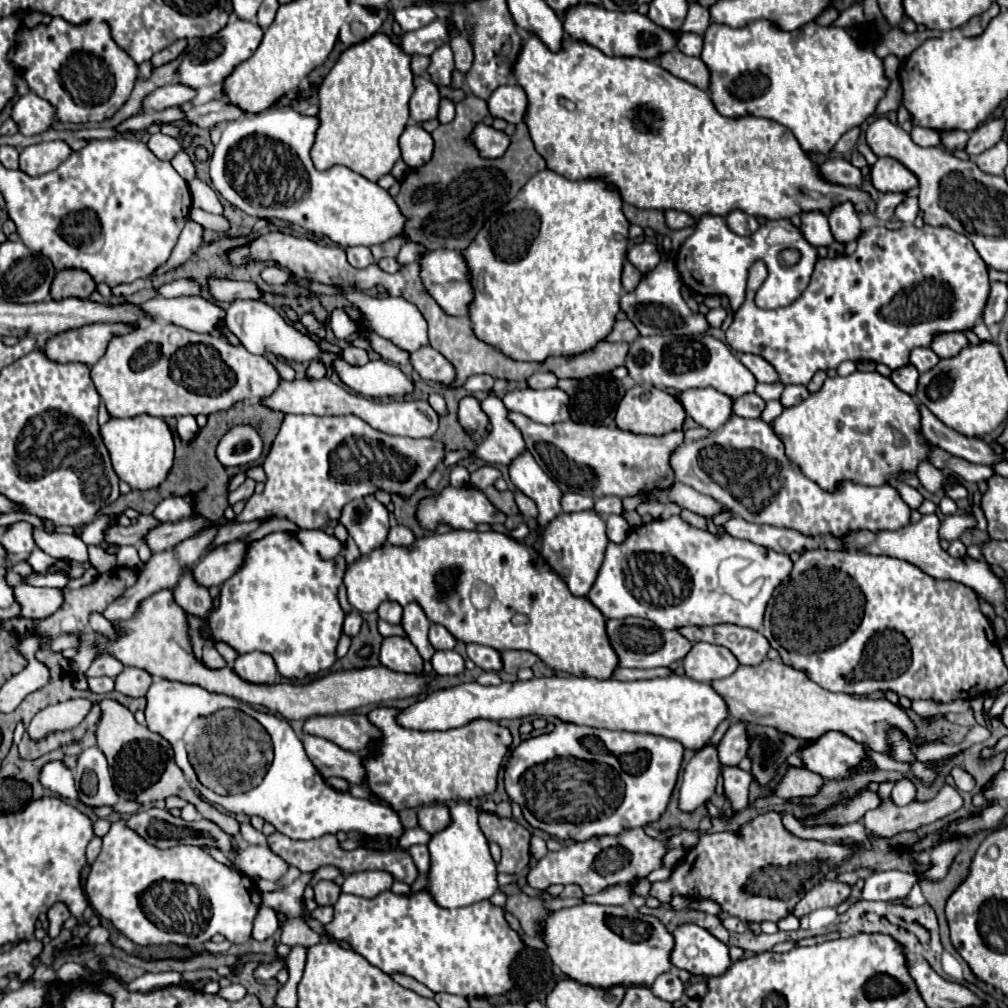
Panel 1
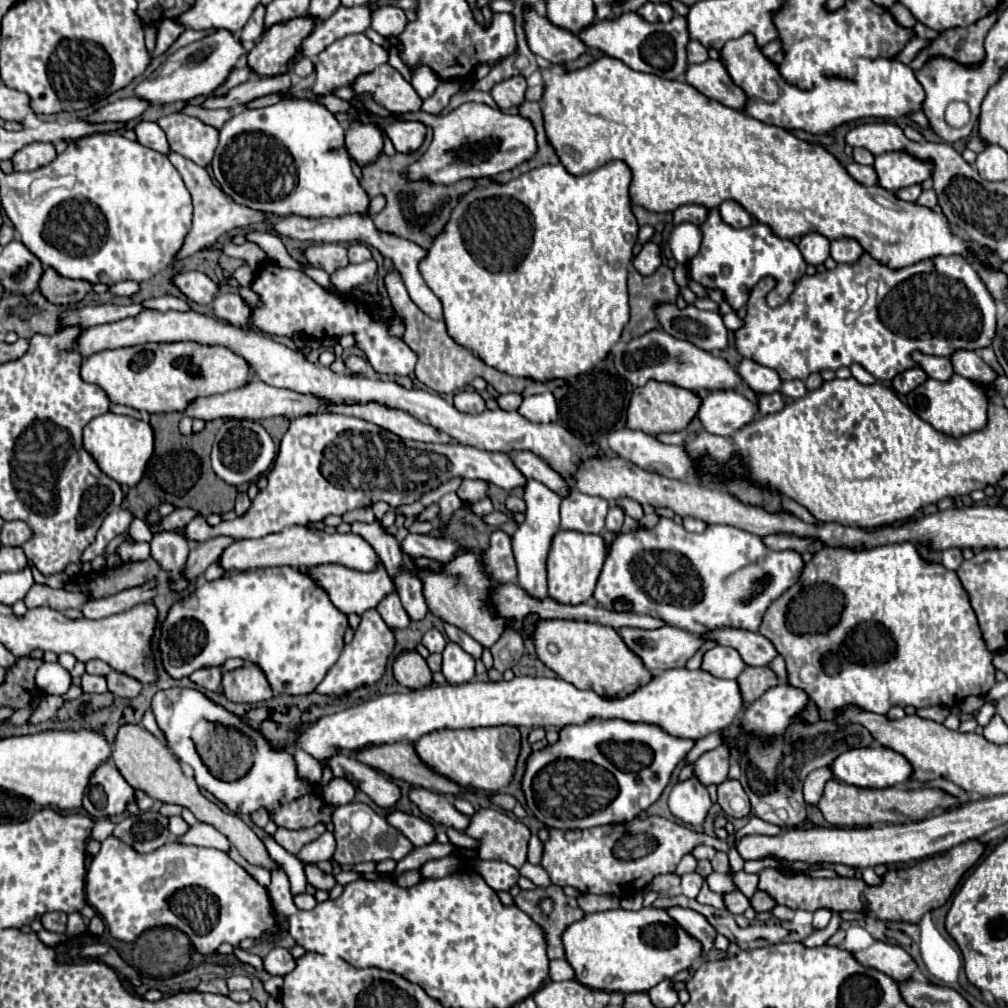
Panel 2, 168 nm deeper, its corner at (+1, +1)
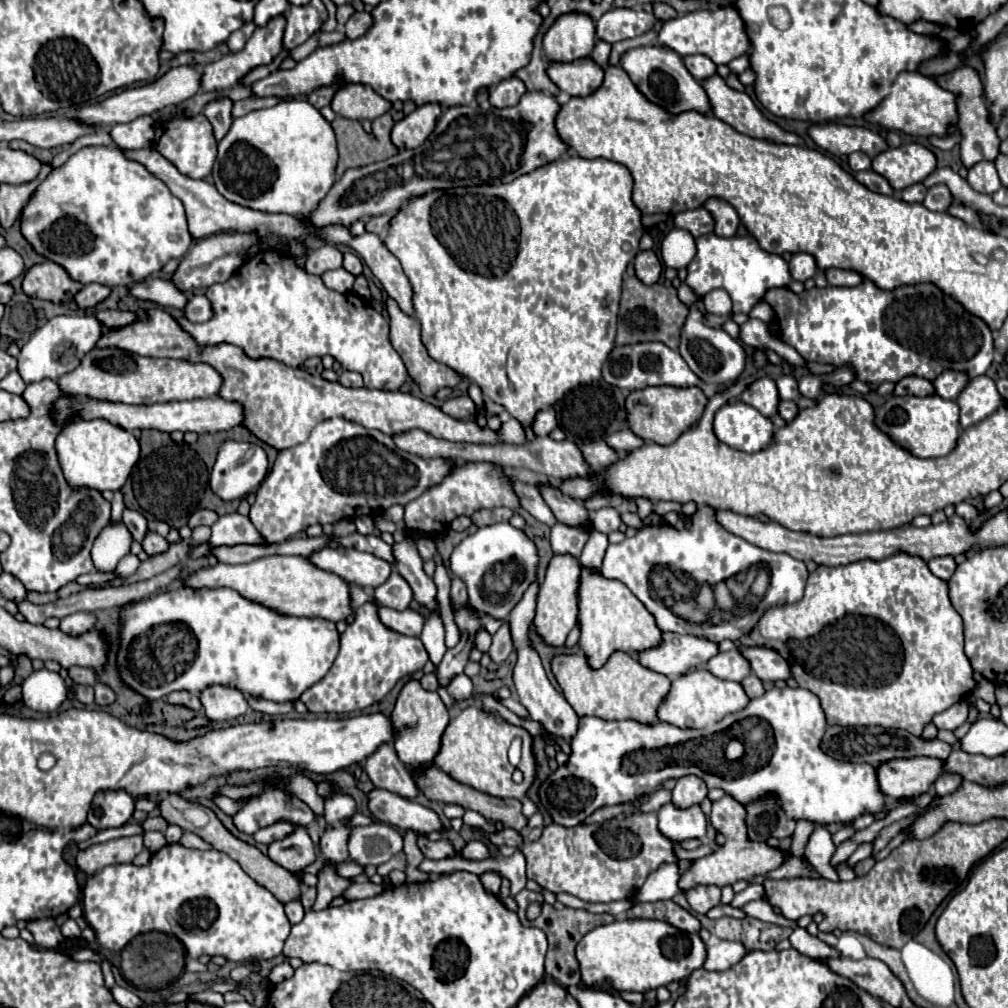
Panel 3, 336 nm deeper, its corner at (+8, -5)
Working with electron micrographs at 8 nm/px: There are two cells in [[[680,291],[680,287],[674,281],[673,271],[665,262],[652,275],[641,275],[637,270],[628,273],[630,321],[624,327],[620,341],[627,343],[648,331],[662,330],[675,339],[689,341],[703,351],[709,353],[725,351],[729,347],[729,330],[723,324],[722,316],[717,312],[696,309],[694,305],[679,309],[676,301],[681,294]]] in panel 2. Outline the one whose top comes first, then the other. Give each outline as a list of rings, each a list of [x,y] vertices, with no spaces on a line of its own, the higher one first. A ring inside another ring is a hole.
[[[663,262],[652,275],[641,275],[637,270],[628,273],[628,303],[630,306],[630,321],[624,327],[620,341],[627,343],[632,339],[652,330],[662,330],[656,311],[661,304],[676,304],[681,294],[680,287],[674,281],[673,271]]]
[[[661,304],[656,314],[662,331],[675,339],[689,341],[709,353],[729,347],[729,330],[717,312],[696,309],[694,305],[679,309],[676,304]]]

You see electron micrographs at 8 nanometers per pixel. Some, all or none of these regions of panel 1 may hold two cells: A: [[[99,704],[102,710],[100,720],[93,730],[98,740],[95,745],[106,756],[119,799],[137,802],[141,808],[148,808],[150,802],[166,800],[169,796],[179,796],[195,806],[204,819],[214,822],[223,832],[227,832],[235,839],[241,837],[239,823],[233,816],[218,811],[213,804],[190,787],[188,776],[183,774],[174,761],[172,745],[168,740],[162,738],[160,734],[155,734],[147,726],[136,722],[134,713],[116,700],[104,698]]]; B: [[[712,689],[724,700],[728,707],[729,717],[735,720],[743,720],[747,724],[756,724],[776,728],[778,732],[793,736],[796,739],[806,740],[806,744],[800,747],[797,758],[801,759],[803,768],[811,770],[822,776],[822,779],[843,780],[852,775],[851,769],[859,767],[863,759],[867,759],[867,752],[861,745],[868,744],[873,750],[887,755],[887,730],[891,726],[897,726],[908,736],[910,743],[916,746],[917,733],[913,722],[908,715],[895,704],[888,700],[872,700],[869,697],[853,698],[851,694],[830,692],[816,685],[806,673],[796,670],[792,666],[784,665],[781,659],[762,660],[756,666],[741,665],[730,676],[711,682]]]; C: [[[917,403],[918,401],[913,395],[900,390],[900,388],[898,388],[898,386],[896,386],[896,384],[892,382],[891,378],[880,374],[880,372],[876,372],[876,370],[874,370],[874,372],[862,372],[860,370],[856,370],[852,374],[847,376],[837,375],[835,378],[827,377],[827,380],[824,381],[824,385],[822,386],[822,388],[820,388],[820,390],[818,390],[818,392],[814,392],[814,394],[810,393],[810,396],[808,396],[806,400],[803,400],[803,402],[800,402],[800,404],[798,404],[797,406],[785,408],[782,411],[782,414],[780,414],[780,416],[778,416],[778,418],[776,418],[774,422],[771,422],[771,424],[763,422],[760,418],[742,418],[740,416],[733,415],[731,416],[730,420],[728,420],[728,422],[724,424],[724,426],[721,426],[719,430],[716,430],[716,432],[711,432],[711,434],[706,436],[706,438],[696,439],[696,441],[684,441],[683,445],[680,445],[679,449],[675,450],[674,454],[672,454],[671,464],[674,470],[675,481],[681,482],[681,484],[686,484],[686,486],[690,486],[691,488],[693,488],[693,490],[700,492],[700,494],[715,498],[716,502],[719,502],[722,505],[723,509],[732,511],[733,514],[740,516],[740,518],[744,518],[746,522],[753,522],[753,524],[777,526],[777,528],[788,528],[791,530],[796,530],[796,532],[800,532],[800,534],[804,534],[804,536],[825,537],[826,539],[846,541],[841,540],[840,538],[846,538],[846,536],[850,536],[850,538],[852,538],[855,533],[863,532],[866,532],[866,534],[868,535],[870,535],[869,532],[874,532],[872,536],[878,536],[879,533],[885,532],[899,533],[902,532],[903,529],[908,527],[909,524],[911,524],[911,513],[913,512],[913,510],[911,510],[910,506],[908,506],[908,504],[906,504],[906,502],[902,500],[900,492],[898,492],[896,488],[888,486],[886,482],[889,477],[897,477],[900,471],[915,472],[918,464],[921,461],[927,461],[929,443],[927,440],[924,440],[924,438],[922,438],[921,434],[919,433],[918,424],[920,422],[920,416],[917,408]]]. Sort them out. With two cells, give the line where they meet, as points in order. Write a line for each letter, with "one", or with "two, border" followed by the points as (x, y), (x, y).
A: one
B: two, border (807, 741), (824, 731), (834, 730), (845, 733), (861, 743)
C: two, border (771, 424), (785, 453), (823, 489), (833, 489), (842, 479), (867, 485), (885, 484)

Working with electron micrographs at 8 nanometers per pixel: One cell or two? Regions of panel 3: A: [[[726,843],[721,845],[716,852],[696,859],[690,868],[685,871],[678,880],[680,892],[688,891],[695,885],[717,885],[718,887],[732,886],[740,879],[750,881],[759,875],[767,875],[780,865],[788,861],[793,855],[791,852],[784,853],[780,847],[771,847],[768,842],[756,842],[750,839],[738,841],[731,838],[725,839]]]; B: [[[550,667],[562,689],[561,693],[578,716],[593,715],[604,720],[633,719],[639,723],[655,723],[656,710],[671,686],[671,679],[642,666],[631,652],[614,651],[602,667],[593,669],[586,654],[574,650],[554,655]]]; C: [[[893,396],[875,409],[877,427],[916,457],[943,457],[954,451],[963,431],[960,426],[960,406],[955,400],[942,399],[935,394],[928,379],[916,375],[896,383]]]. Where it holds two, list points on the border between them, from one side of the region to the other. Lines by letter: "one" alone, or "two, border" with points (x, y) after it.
A: one
B: one
C: two, border (934, 394), (926, 394), (924, 396), (893, 396)

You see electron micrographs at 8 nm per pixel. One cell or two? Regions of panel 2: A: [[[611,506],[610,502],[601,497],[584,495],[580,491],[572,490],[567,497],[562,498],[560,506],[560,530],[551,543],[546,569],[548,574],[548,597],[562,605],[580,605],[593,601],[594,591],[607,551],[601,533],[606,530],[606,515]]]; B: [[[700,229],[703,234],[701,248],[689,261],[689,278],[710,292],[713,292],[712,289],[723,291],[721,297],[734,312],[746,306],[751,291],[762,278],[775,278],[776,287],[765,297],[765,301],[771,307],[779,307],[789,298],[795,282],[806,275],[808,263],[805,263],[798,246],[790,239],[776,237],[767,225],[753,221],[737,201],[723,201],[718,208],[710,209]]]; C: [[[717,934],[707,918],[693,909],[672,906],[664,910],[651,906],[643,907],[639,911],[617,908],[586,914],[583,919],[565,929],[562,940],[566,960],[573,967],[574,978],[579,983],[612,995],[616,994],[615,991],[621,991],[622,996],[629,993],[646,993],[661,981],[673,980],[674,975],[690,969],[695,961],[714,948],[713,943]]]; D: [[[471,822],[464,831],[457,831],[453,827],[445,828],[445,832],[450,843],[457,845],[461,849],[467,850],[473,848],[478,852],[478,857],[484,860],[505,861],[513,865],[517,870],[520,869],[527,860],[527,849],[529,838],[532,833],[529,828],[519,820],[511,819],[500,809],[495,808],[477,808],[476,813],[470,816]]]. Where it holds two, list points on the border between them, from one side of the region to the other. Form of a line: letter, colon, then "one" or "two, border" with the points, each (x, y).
A: two, border (560, 530), (580, 532), (600, 534)
B: two, border (718, 208), (720, 217), (735, 228), (742, 228), (753, 221)
C: two, border (665, 911), (700, 942), (705, 953)
D: two, border (463, 831), (478, 842), (477, 851)

